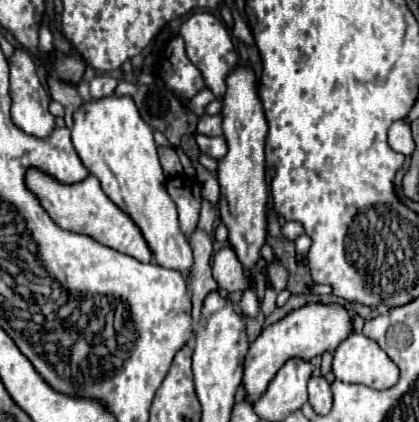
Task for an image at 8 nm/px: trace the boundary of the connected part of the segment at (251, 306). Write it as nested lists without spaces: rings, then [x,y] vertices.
[[[252,285],[244,291],[244,297],[242,297],[240,305],[242,305],[244,315],[256,317],[256,313],[258,313],[258,299],[256,299],[256,291],[254,291],[254,287],[252,287]]]

